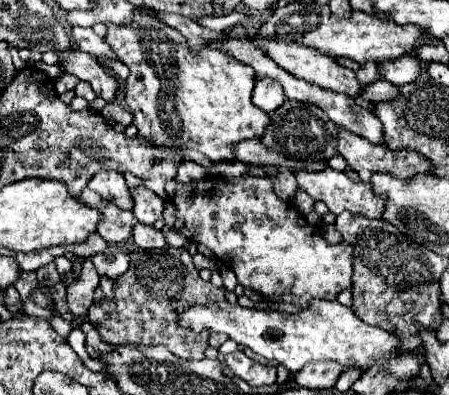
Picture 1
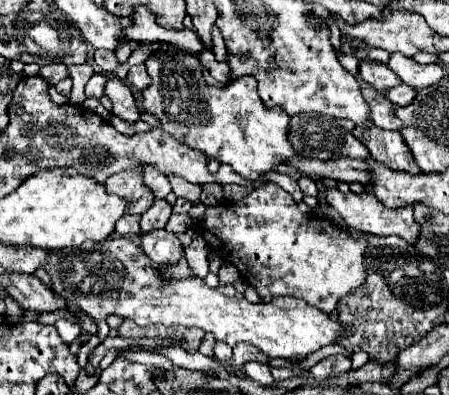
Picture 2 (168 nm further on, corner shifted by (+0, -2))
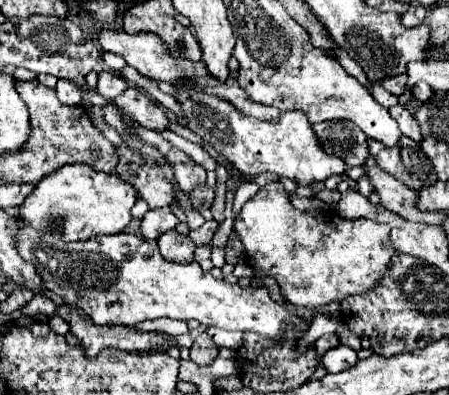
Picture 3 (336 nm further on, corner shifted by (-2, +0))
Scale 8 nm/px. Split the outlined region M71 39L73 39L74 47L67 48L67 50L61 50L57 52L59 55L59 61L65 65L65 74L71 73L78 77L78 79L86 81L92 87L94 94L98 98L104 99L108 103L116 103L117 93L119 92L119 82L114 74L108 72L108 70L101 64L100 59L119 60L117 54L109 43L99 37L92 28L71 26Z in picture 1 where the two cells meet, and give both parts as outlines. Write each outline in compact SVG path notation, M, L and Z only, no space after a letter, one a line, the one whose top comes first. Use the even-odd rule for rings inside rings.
M71 26L71 39L75 48L88 53L95 59L119 60L109 43L99 37L92 28Z
M75 47L61 50L57 54L59 61L65 64L63 73L71 73L78 79L89 83L98 98L101 97L111 104L116 103L120 87L118 79L114 74L108 72L101 64L100 59L95 59Z

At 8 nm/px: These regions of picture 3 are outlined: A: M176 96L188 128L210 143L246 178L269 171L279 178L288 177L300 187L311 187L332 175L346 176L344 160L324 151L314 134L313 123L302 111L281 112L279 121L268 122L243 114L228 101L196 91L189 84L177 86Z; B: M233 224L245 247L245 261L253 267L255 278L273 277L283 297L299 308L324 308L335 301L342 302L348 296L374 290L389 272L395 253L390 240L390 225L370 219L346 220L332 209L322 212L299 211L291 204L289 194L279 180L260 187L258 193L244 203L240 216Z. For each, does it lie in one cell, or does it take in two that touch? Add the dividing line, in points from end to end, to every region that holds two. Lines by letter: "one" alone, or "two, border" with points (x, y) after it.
A: one
B: one

